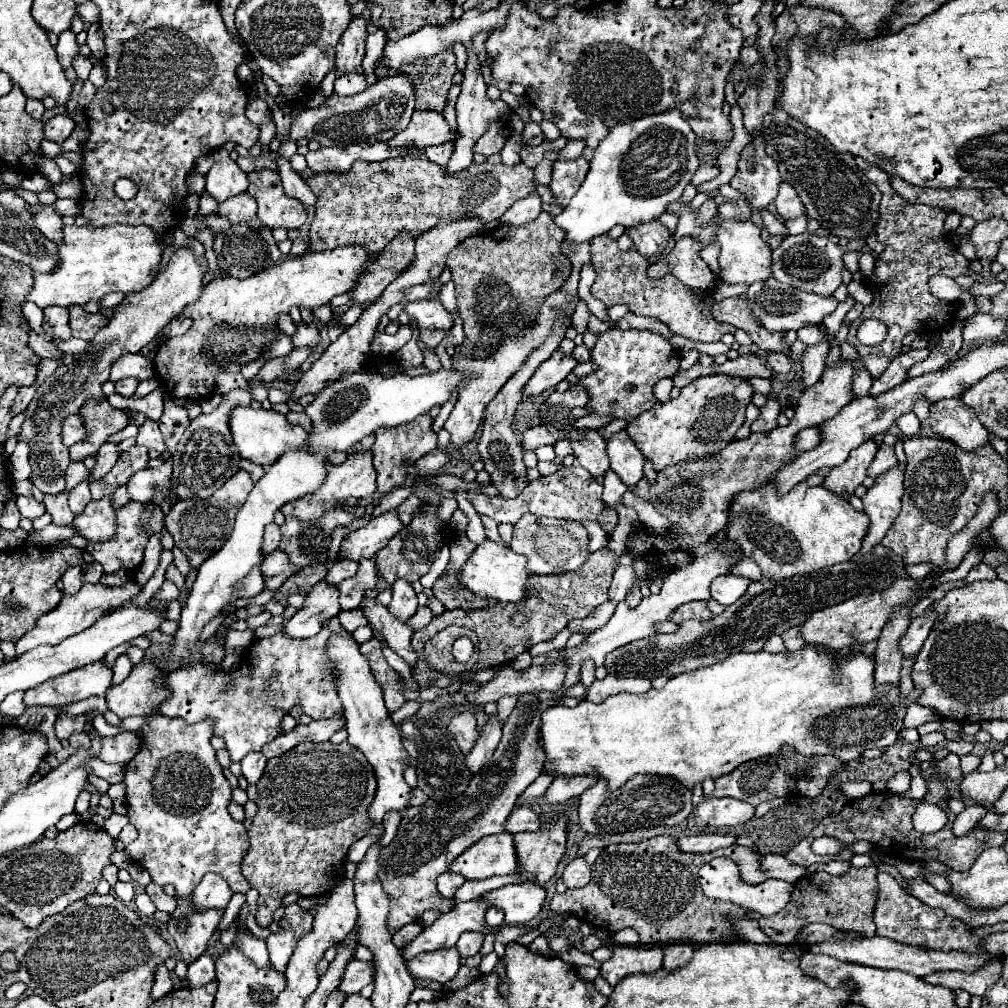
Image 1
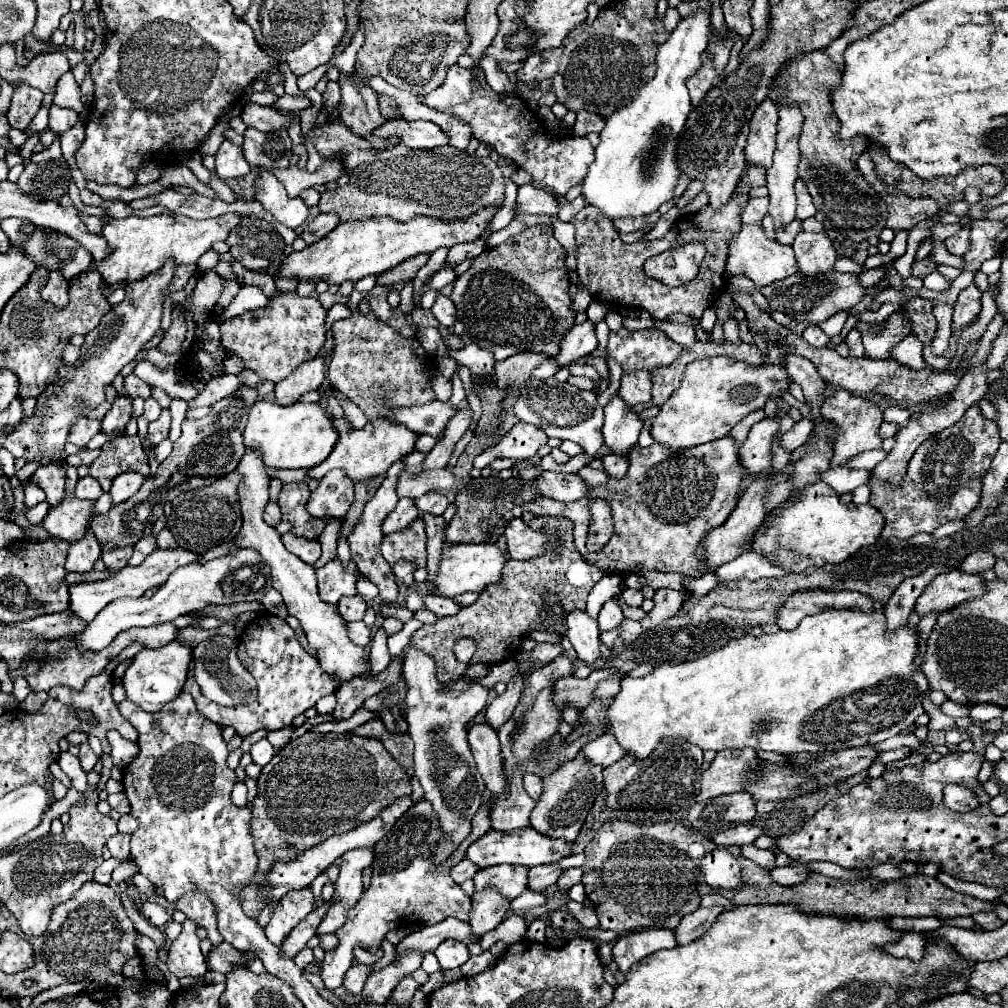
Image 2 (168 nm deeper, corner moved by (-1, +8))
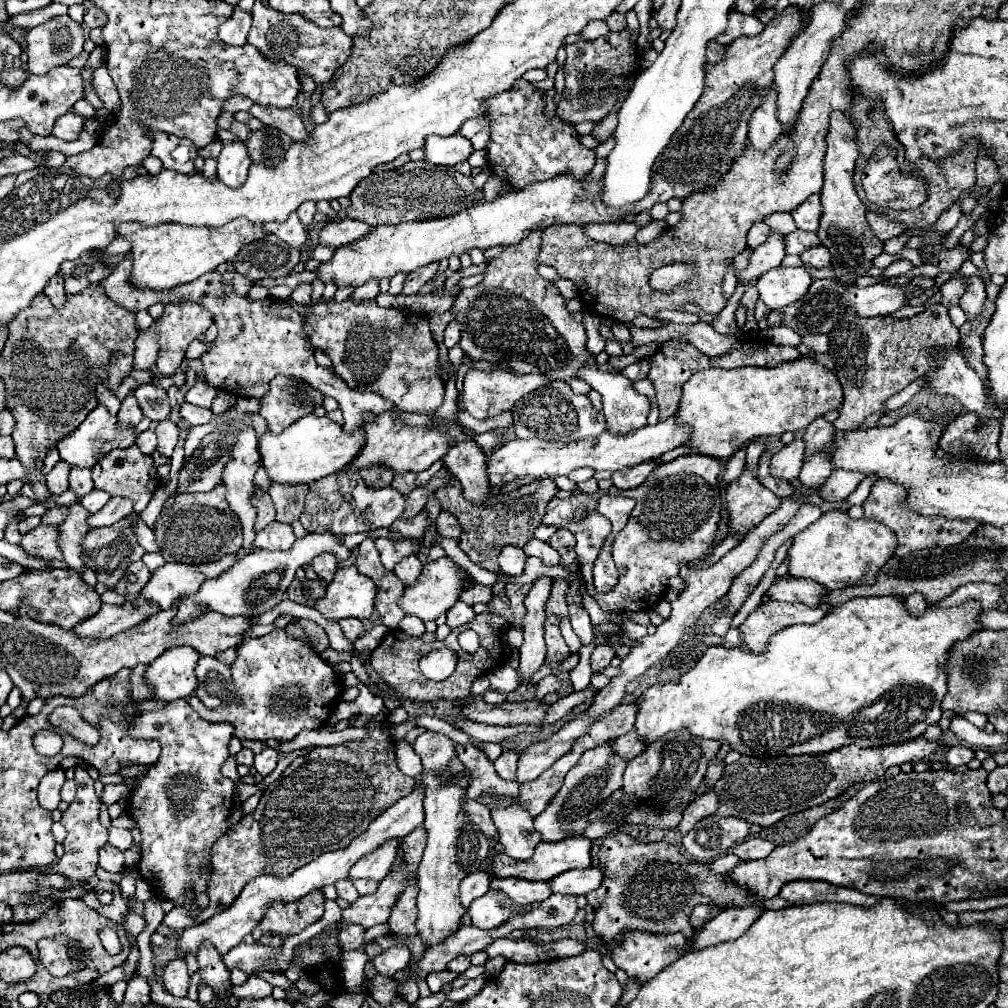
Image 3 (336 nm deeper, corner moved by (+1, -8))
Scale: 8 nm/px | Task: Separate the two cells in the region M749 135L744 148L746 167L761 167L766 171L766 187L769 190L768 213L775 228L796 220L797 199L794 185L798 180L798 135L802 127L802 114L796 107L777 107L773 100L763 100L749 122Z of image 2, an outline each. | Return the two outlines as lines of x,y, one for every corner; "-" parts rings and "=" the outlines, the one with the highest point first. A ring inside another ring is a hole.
763,100
749,122
749,135
744,148
746,167
761,167
769,171
773,166
778,128
778,107
773,100
=
778,107
778,128
773,166
766,171
766,187
769,190
768,213
772,216
775,228
786,226
796,220
797,199
794,185
798,180
797,165
799,159
798,135
802,127
802,114
796,107

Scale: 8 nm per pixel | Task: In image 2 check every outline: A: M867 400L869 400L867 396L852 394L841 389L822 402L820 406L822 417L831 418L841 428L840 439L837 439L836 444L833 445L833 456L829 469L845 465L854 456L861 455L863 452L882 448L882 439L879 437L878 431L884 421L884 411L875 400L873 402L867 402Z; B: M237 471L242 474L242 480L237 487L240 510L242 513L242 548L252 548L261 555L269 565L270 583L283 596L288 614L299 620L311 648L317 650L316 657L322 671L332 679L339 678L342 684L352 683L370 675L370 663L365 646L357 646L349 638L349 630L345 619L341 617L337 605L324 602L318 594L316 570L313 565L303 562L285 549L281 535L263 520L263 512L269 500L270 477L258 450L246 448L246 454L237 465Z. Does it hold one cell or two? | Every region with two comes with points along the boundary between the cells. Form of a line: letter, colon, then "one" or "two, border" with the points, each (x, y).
A: one
B: one

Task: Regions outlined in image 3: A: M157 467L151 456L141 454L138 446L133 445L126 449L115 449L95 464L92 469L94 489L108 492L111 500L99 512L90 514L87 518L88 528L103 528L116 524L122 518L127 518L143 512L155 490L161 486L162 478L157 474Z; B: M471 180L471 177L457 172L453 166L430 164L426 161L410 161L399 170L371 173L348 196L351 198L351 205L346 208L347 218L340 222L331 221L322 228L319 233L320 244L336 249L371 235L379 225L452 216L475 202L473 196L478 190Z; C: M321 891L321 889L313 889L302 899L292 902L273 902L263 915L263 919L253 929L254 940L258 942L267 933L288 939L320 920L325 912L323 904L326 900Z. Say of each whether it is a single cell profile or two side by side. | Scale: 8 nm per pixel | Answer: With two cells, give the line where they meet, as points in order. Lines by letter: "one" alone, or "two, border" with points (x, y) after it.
A: two, border (111, 497), (120, 495), (127, 498), (131, 502), (134, 513)
B: two, border (347, 217), (366, 221), (375, 227)
C: one

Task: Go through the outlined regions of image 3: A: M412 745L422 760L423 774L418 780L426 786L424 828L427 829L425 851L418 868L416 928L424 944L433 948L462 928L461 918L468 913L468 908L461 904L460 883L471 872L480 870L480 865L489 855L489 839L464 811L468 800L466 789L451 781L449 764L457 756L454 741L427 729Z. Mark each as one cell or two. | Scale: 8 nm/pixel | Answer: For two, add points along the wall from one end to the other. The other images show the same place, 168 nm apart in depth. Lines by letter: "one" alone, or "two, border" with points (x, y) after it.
A: one

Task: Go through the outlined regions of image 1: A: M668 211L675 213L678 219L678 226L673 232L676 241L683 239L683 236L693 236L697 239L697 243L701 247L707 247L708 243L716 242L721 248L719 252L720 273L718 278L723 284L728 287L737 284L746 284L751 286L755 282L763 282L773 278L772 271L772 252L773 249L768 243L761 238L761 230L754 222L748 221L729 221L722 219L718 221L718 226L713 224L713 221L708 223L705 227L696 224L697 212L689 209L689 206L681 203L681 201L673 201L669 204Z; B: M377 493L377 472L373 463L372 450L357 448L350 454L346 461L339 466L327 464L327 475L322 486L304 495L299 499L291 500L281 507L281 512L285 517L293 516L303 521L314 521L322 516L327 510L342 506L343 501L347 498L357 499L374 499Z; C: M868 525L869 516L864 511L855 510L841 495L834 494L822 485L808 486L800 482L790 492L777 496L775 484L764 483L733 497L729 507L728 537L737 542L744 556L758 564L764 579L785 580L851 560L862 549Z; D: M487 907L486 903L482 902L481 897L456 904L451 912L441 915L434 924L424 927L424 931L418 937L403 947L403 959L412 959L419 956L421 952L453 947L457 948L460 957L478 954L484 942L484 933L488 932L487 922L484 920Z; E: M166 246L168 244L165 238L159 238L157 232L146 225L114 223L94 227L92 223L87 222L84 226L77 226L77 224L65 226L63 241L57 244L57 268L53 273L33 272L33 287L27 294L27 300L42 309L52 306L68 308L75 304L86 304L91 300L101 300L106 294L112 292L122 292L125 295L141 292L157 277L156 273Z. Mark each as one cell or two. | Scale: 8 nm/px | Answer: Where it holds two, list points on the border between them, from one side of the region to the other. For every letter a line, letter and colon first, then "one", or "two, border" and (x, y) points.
A: one
B: one
C: one
D: two, border (483, 933), (475, 930), (465, 931), (457, 939), (455, 946)
E: one

